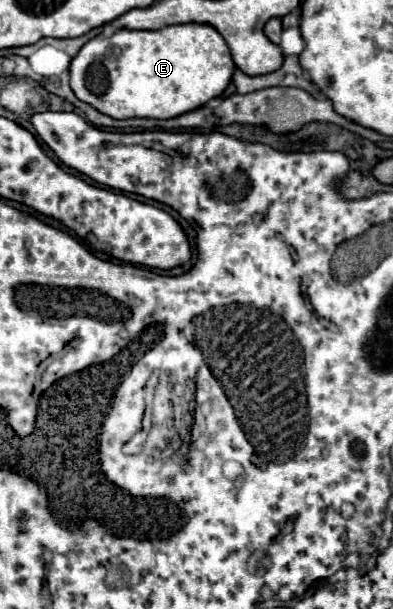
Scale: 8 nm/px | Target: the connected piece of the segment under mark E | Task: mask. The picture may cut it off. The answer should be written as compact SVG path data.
M175 24L161 30L117 30L111 38L89 40L71 62L75 96L111 118L175 118L221 96L231 82L235 62L223 36L209 24Z

